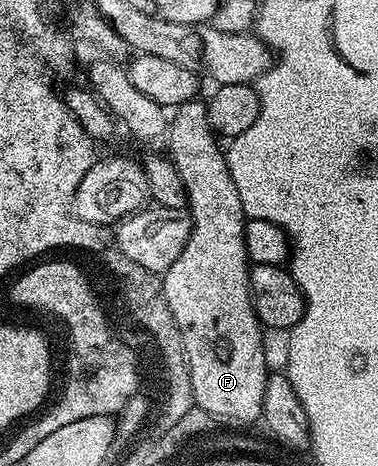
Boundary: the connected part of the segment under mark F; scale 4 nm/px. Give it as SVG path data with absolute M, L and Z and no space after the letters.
M204 101L185 102L172 111L169 120L167 156L175 164L175 168L179 168L179 177L183 179L183 188L187 188L187 200L189 201L187 209L193 221L193 227L191 228L191 236L187 240L187 244L183 244L183 252L179 252L179 256L173 260L171 268L166 270L163 275L162 292L166 296L167 307L169 307L171 314L175 318L175 324L178 325L183 340L183 348L185 349L187 360L190 362L191 385L196 409L198 411L206 410L207 413L214 414L217 418L230 418L233 422L253 422L261 418L263 396L265 395L267 380L271 370L270 367L265 367L265 342L261 339L263 327L257 318L257 313L253 307L253 297L249 291L251 263L245 247L245 223L247 219L243 212L243 204L239 204L239 191L235 188L235 180L231 180L231 172L225 159L225 150L217 141L219 141L219 138L213 126L209 123L209 108Z

